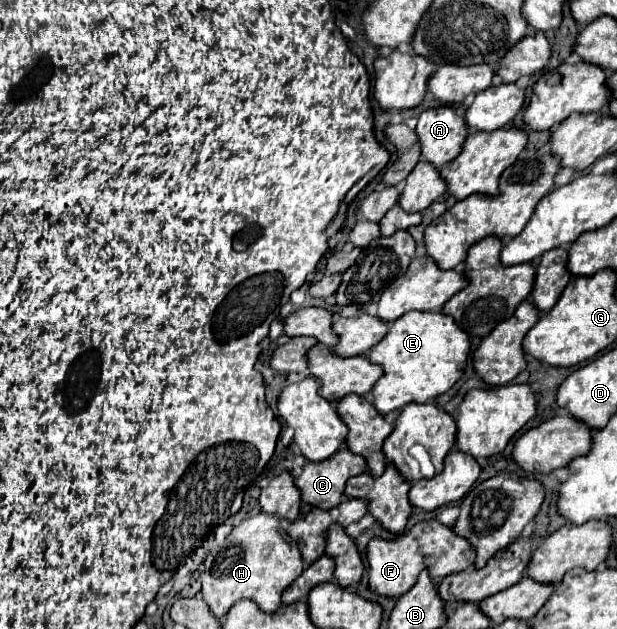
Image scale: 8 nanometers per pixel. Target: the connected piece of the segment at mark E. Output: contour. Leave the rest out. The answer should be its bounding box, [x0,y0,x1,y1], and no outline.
[367,312,469,414]

